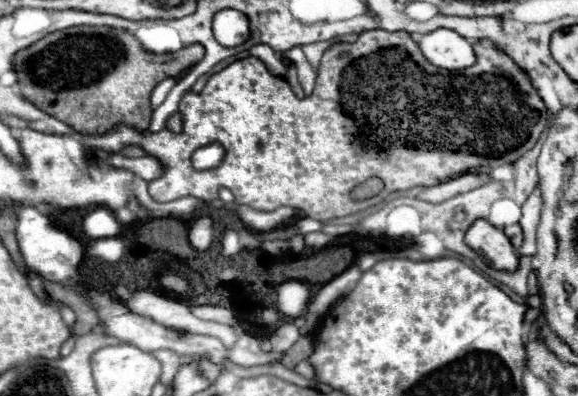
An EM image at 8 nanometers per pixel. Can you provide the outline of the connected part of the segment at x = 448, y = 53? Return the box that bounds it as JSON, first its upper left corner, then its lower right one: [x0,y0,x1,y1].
[419,28,475,70]

